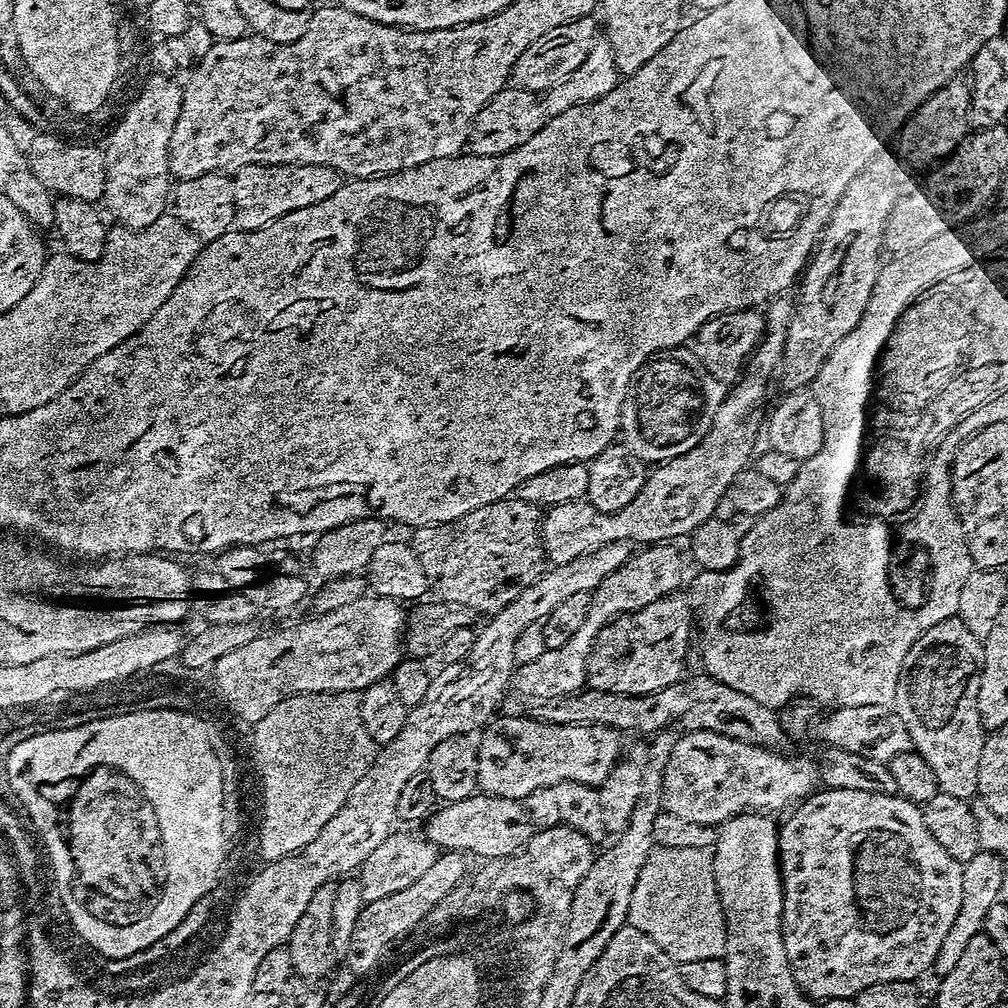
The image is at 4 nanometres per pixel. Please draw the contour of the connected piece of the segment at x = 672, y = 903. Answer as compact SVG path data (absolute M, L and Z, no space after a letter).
M661 848L642 866L634 894L630 898L628 924L642 930L676 964L695 962L698 958L721 958L724 955L724 908L712 873L712 858L705 850L670 850Z

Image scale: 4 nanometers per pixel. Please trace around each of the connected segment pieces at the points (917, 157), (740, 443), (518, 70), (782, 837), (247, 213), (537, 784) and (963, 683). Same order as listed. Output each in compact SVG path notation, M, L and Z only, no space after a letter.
M957 78L946 82L933 96L927 96L922 103L912 111L908 121L898 133L900 148L898 152L912 164L935 165L945 159L962 143L970 131L968 111L970 111L970 87L963 84L963 79Z
M775 297L767 305L764 312L766 331L746 365L747 374L741 375L727 389L706 438L702 438L694 450L653 467L642 490L638 490L638 498L622 506L622 510L594 510L587 498L562 502L562 506L547 509L540 525L540 537L549 565L574 562L574 558L582 558L582 554L590 554L610 542L627 540L636 546L676 542L679 536L691 537L692 531L702 526L702 522L717 515L716 507L727 497L730 482L749 467L757 451L756 431L762 428L760 407L768 396L768 379L772 375L775 377L780 367L780 359L786 350L786 330L795 308L793 301L786 299Z
M595 15L586 18L578 18L574 22L566 22L562 26L554 26L542 34L542 38L530 42L530 47L514 62L510 77L511 87L530 90L537 94L543 94L558 86L558 82L566 82L582 62L586 62L590 50L594 48L598 39L598 20Z
M824 788L813 791L805 800L799 801L787 813L788 821L778 828L780 847L780 885L782 886L782 942L786 946L786 958L792 971L794 982L805 996L816 1002L830 998L855 997L860 991L874 983L915 981L918 976L931 969L934 958L946 938L954 918L958 918L958 906L962 906L962 865L926 830L924 813L911 800L895 794L874 794L870 790L838 790Z
M255 164L242 166L232 176L235 227L242 232L257 232L294 210L326 202L345 184L345 177L330 166L317 164Z
M497 715L483 729L476 749L478 750L478 788L481 793L510 798L523 802L526 794L543 788L555 788L558 782L582 782L599 786L606 782L610 770L614 770L622 755L621 733L606 726L582 726L581 724L549 724L543 718L527 720L524 716Z
M959 615L951 616L946 622L938 622L938 626L930 626L930 630L910 646L910 654L906 654L906 662L902 662L894 705L898 718L902 718L906 730L910 730L913 749L926 758L930 770L934 770L940 791L966 801L971 801L978 790L978 758L982 758L986 739L986 730L978 714L978 686L983 665L984 641L966 630Z

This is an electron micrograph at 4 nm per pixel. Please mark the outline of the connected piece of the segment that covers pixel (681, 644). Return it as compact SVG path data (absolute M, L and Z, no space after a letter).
M673 594L658 598L658 602L650 602L650 606L642 606L642 610L621 614L606 625L594 644L594 650L588 655L587 687L602 690L610 694L650 694L654 690L662 690L685 675L684 663L688 660L688 643L692 640L692 624L694 628L694 609L687 595Z

